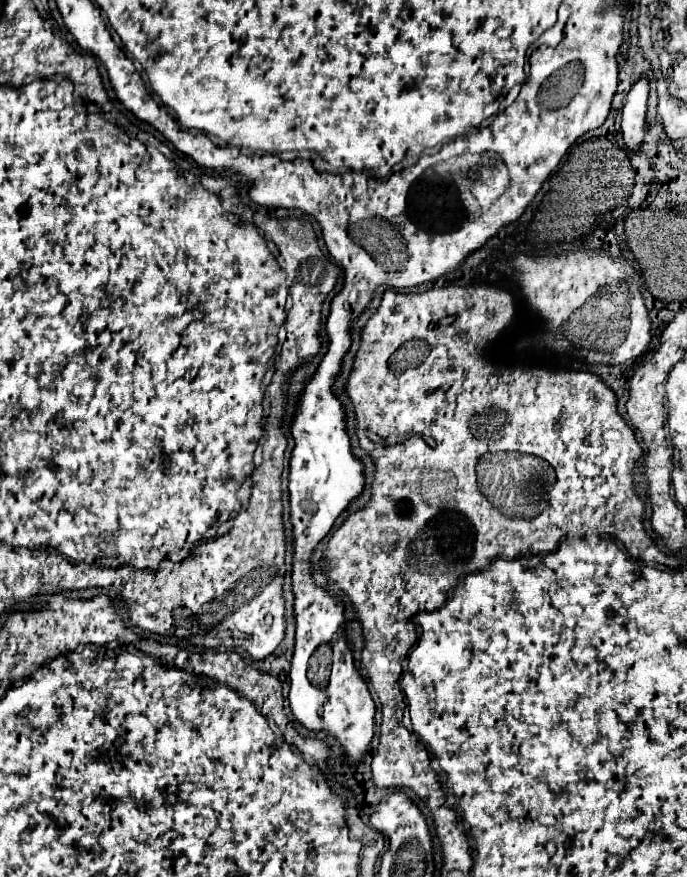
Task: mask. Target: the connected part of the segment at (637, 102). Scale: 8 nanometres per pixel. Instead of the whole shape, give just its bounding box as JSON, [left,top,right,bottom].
[621,78,649,152]

